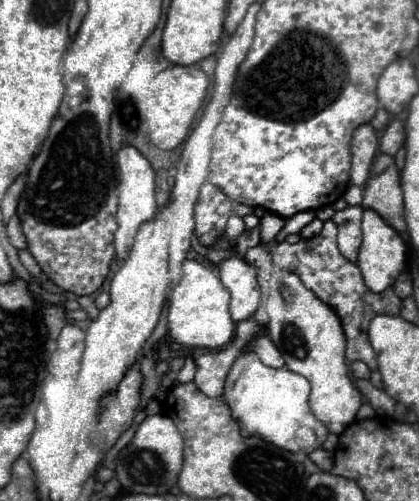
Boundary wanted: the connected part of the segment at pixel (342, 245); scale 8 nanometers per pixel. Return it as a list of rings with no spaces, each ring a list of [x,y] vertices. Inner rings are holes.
[[[345,207],[333,215],[333,223],[339,227],[339,251],[341,255],[357,263],[357,253],[361,247],[361,215],[363,207]]]

